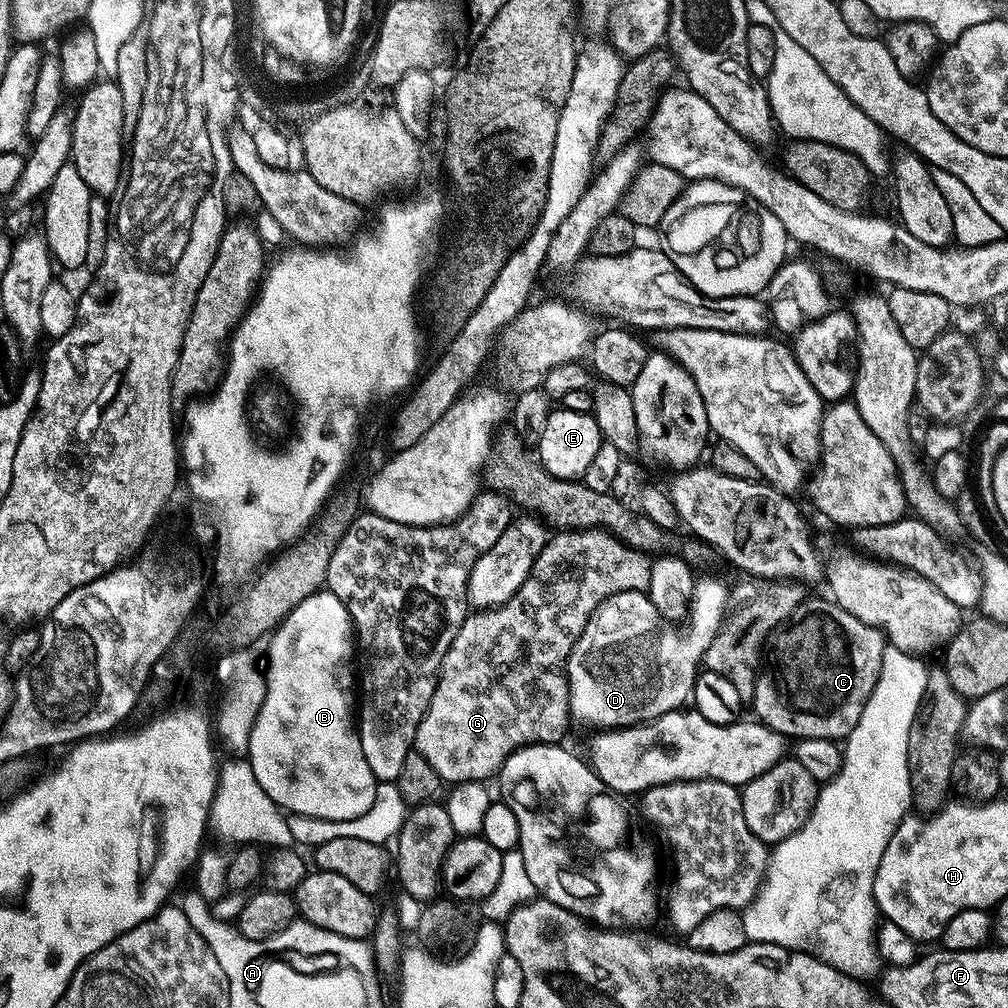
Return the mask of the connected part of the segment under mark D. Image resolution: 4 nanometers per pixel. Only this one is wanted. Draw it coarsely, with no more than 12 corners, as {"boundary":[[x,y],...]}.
{"boundary":[[697,579],[688,633],[615,592],[571,645],[568,711],[592,730],[683,709],[728,588]]}

